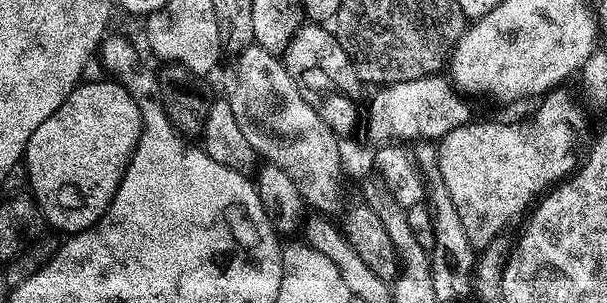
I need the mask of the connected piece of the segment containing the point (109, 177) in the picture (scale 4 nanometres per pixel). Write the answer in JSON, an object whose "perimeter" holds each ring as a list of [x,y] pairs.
{"perimeter":[[[117,80],[110,82],[83,81],[32,132],[26,145],[24,165],[29,178],[28,190],[38,204],[41,217],[46,218],[58,230],[63,230],[63,235],[69,236],[95,226],[100,216],[110,207],[111,200],[116,196],[116,188],[130,163],[136,144],[140,140],[144,127],[141,124],[141,108],[139,99],[129,94],[127,88]]]}

